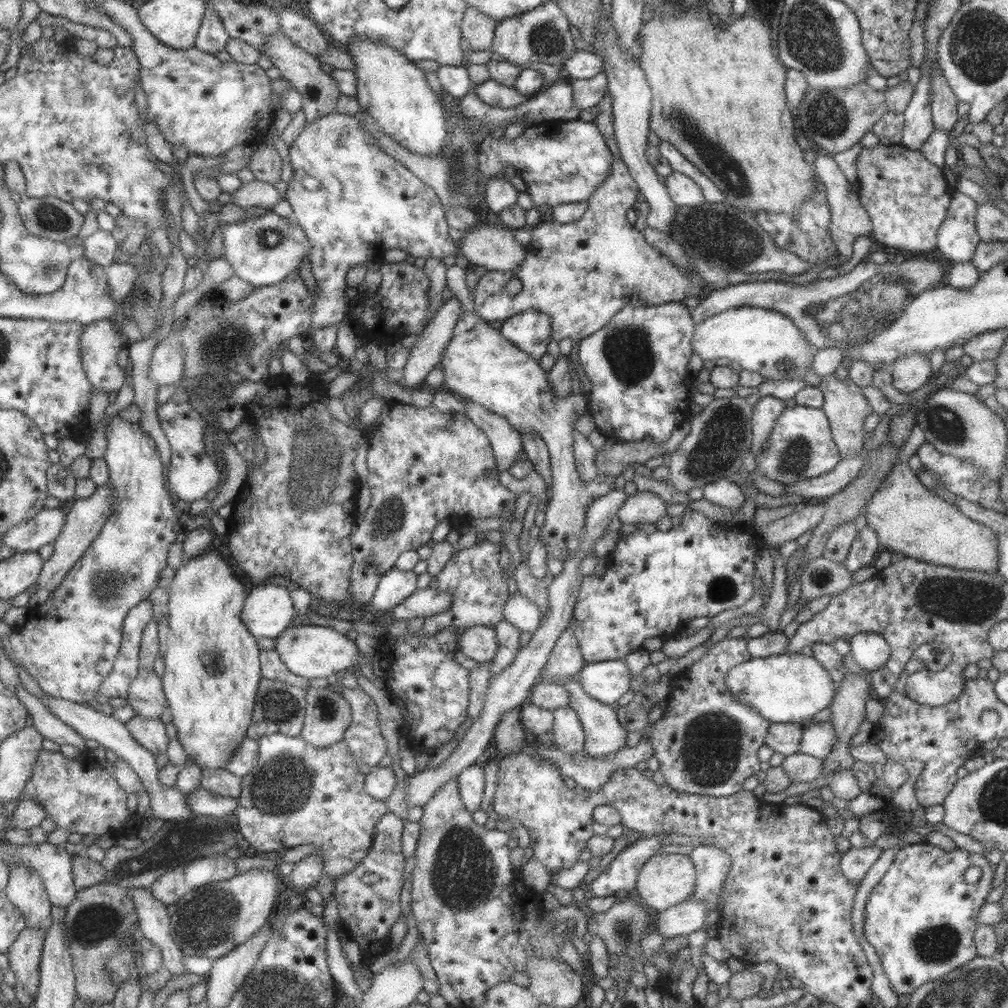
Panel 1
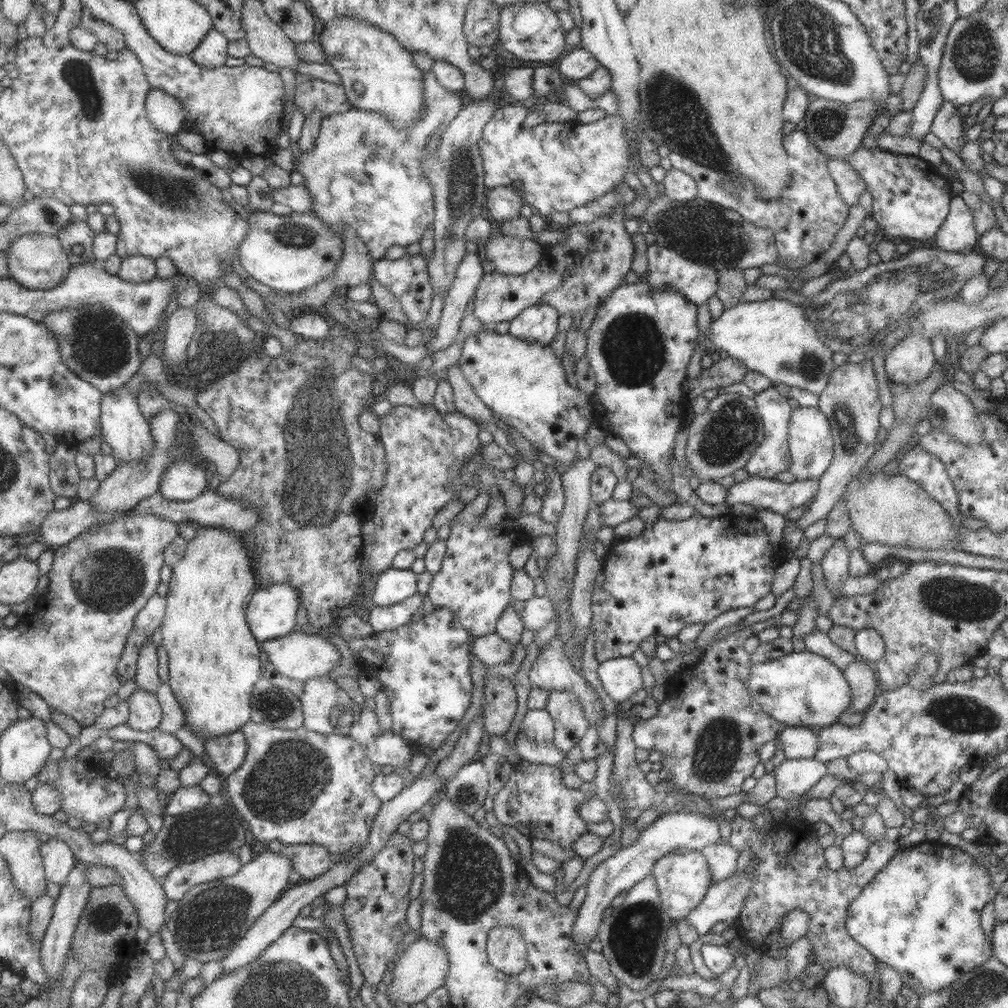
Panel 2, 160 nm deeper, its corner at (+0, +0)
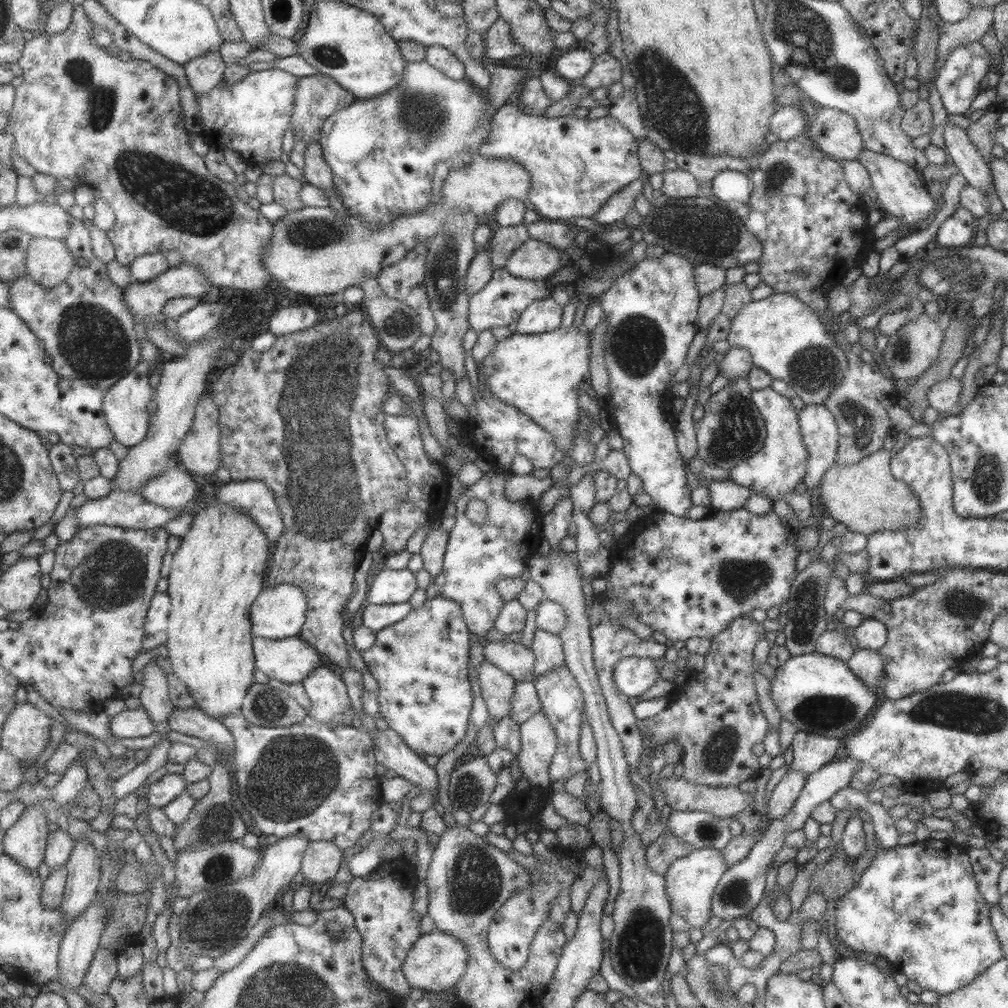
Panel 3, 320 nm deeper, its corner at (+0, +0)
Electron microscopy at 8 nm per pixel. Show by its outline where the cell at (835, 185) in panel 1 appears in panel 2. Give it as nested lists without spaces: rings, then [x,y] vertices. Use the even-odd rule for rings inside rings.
[[[828,158],[827,170],[845,206],[850,208],[857,205],[859,196],[866,190],[861,176],[851,166],[847,166],[843,159]]]

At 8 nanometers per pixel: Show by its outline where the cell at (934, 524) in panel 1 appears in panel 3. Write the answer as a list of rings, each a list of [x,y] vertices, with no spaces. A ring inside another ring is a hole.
[[[879,449],[861,458],[856,463],[840,465],[834,461],[821,475],[819,486],[820,498],[823,501],[828,514],[835,522],[844,524],[847,531],[860,532],[871,535],[874,532],[886,531],[887,529],[906,529],[920,517],[920,508],[916,496],[911,489],[900,480],[895,480],[890,473],[891,451]]]

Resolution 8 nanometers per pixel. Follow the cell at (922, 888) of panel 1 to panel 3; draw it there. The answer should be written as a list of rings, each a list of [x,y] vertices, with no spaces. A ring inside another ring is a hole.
[[[928,838],[922,841],[915,841],[905,846],[897,845],[890,849],[882,849],[877,846],[874,857],[858,879],[859,882],[849,892],[845,892],[836,902],[836,917],[834,922],[836,936],[848,948],[851,948],[857,953],[871,953],[885,958],[894,972],[902,972],[909,981],[913,980],[917,982],[921,990],[933,990],[933,992],[937,992],[939,995],[949,994],[958,988],[967,986],[967,984],[974,978],[977,978],[988,966],[991,966],[991,964],[1004,957],[1001,945],[997,940],[993,927],[990,925],[990,918],[988,917],[989,906],[977,889],[974,872],[967,856],[967,847],[955,843],[955,840],[935,840]]]

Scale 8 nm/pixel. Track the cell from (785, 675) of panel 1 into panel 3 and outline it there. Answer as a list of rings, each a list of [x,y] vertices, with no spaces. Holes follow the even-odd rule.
[[[817,652],[789,656],[775,669],[769,686],[769,697],[781,718],[791,722],[796,730],[833,739],[858,732],[881,700],[879,690],[867,688],[841,660]]]

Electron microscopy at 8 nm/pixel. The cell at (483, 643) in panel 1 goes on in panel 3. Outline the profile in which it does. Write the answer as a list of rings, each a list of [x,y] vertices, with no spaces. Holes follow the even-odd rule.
[[[482,641],[483,658],[495,668],[509,673],[514,681],[534,682],[533,665],[535,658],[529,648],[515,642],[488,642]]]

